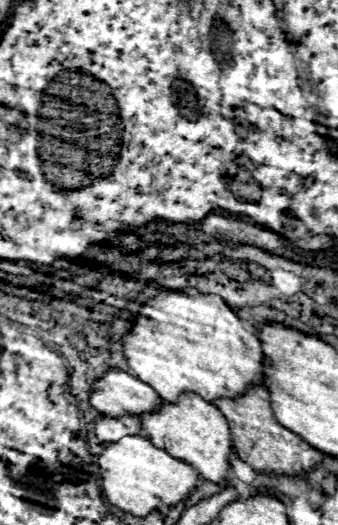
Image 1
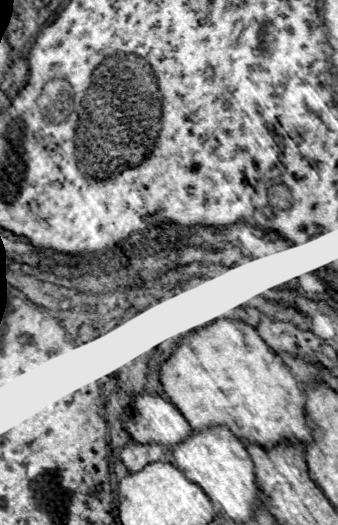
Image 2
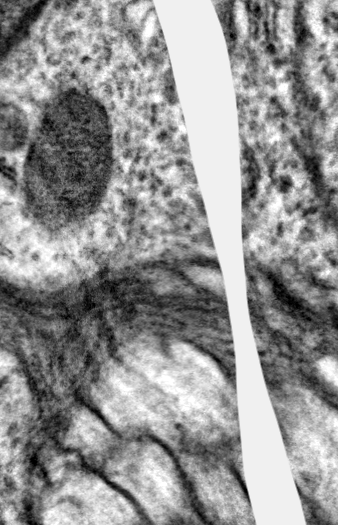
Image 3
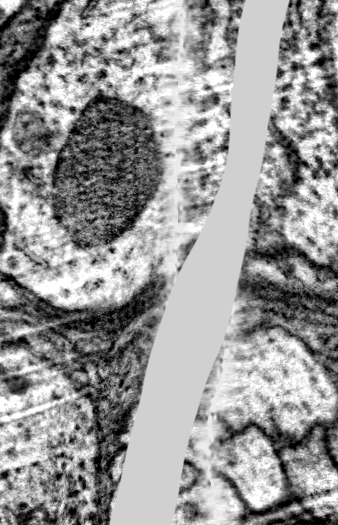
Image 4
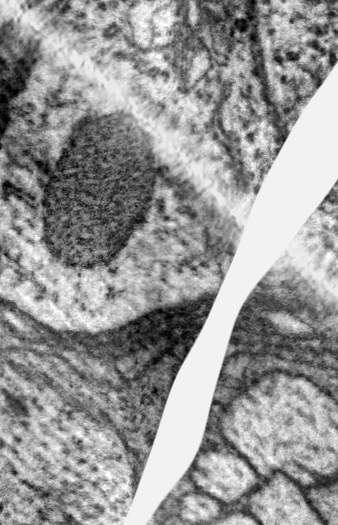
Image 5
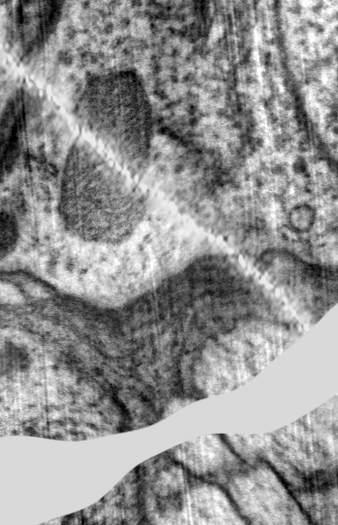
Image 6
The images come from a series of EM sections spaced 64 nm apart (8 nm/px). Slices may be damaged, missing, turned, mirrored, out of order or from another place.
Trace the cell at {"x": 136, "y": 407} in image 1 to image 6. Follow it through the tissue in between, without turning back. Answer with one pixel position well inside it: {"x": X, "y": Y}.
{"x": 203, "y": 452}

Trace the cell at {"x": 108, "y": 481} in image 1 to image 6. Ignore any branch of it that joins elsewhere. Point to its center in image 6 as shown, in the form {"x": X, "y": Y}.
{"x": 204, "y": 524}

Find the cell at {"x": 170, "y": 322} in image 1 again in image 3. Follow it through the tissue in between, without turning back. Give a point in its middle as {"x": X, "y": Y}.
{"x": 153, "y": 388}

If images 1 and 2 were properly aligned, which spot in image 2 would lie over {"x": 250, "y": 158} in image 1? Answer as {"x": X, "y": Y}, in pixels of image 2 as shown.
{"x": 286, "y": 164}

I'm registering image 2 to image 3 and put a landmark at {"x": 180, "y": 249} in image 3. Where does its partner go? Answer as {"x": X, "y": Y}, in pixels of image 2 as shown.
{"x": 243, "y": 220}

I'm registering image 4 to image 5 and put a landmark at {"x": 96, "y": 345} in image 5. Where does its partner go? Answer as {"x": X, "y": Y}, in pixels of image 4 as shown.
{"x": 97, "y": 333}

